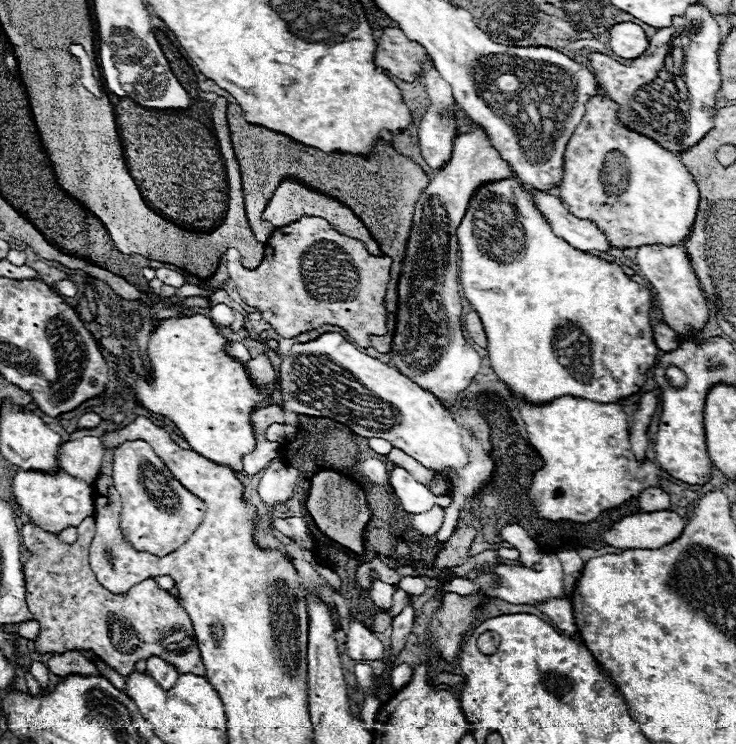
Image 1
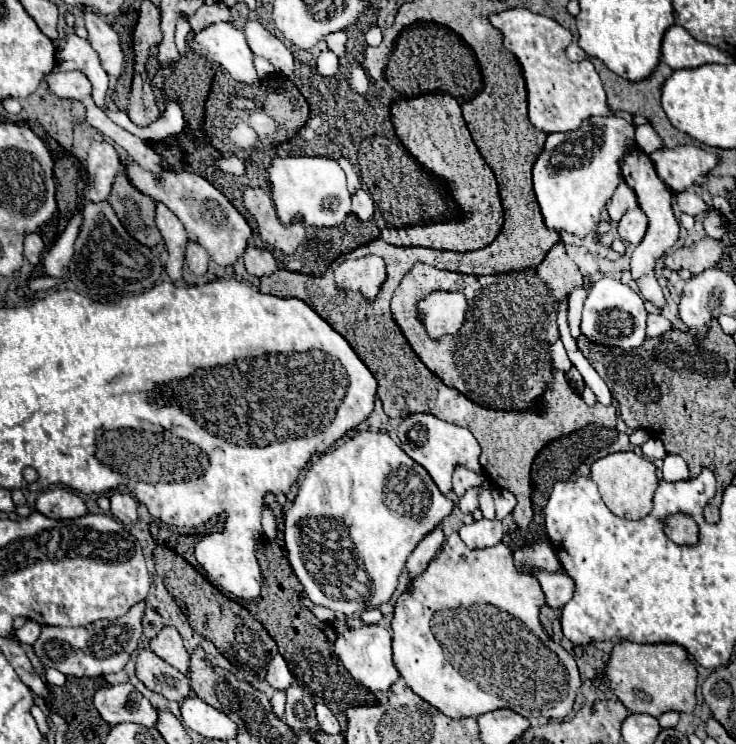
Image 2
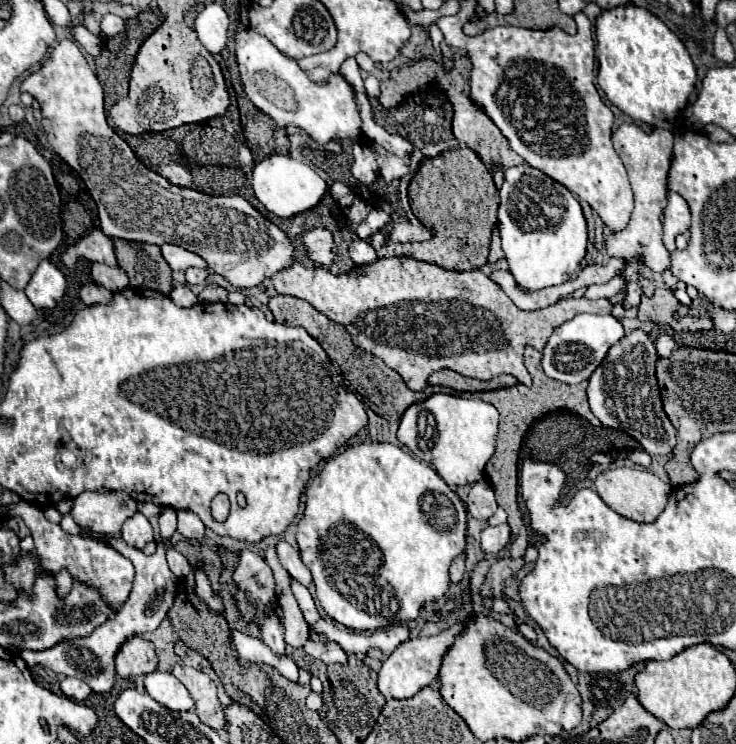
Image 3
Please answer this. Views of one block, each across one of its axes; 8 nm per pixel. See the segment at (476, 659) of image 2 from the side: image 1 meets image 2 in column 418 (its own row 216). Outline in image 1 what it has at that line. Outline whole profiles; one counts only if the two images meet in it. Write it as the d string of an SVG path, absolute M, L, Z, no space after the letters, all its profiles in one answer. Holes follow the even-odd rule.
M592 96L592 100L588 100L586 104L586 112L584 112L584 118L582 122L576 126L574 134L570 136L568 144L566 144L566 150L564 150L564 178L562 178L562 184L558 186L560 188L560 200L568 206L568 212L574 214L576 218L584 218L584 220L592 220L606 236L608 244L612 248L638 248L638 246L652 246L652 244L664 244L664 246L682 246L688 238L688 234L692 232L692 226L696 222L696 212L698 212L698 202L700 202L700 192L698 192L698 186L692 178L692 174L688 172L688 168L680 162L680 158L672 152L664 152L664 148L660 148L660 144L656 144L654 140L648 140L646 136L636 136L636 132L624 128L618 124L616 120L616 110L618 106L604 98L604 96Z

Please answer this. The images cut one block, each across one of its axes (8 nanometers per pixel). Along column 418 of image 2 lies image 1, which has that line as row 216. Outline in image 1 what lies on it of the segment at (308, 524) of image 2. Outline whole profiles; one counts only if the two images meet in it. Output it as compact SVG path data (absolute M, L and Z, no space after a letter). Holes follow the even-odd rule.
M510 178L510 180L502 180L502 182L492 182L482 186L476 196L470 202L468 212L464 214L462 224L458 226L458 252L460 252L460 286L464 292L464 298L470 302L470 306L478 312L486 338L488 338L488 356L490 356L490 366L492 370L498 374L498 378L510 388L510 392L514 392L516 396L524 398L526 402L532 404L544 404L544 402L552 402L554 398L560 396L574 396L574 398L586 398L586 400L594 400L594 402L604 402L604 404L612 404L612 402L620 402L632 394L636 394L646 378L648 378L648 370L652 368L652 364L656 362L658 356L658 346L654 344L654 334L652 334L652 324L650 324L650 292L638 284L632 282L616 264L604 262L598 256L592 256L588 252L576 250L572 248L566 240L558 238L548 222L540 216L540 212L536 210L536 206L532 204L532 198L520 190L518 180Z

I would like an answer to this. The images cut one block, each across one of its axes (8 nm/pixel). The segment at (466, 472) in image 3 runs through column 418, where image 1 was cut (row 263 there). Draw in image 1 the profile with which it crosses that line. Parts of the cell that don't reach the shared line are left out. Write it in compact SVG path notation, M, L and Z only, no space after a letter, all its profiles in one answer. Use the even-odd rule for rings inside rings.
M472 124L472 132L454 138L452 160L430 178L430 184L416 202L414 224L398 278L398 312L390 364L412 382L432 392L450 412L460 406L458 394L468 388L474 374L480 370L480 356L466 342L460 322L462 304L456 230L476 190L486 182L506 180L512 174L510 164L492 148L486 132L478 124Z

